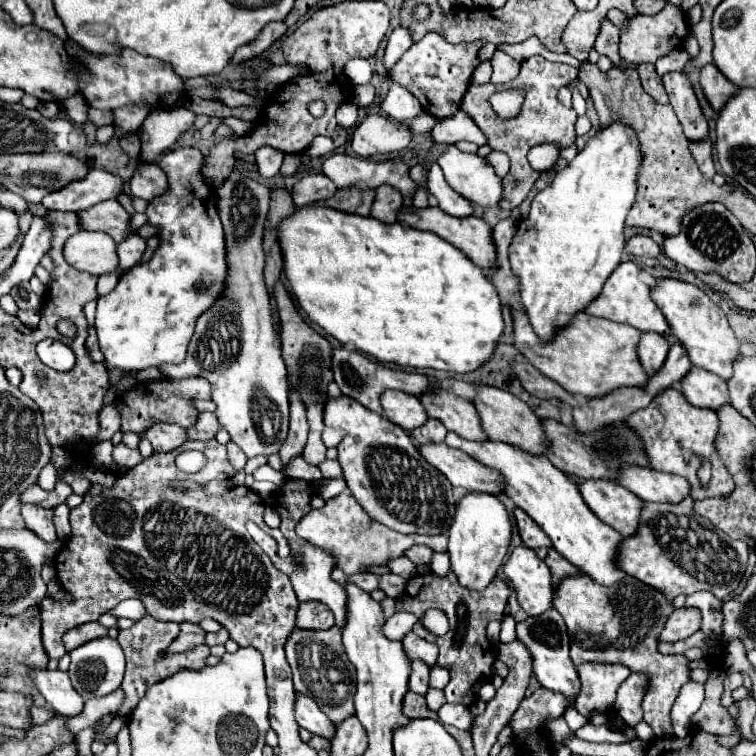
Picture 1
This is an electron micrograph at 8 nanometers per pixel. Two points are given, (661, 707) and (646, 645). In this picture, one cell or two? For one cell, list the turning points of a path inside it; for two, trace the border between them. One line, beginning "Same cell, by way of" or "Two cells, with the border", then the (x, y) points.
Same cell, by way of (661, 676)

